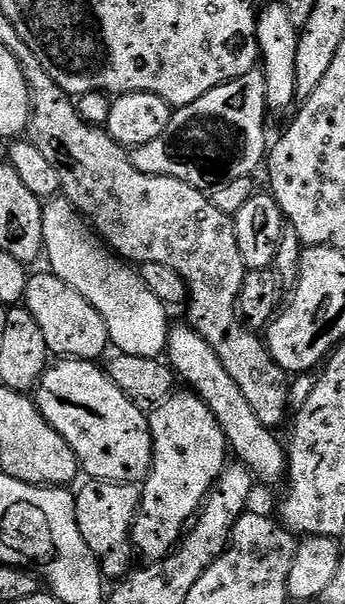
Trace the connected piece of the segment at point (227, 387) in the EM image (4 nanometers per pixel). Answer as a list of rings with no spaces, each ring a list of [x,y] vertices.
[[[173,324],[168,331],[166,361],[177,378],[183,384],[185,381],[188,384],[185,386],[190,387],[191,392],[197,397],[202,398],[206,407],[210,407],[210,411],[214,411],[214,419],[218,419],[231,452],[235,456],[236,453],[240,456],[237,458],[252,472],[253,478],[257,482],[265,481],[268,485],[276,485],[279,481],[281,484],[288,472],[288,455],[285,446],[282,441],[280,445],[279,439],[275,437],[276,433],[258,419],[253,408],[242,395],[241,388],[234,383],[234,379],[230,379],[226,367],[222,367],[222,359],[214,355],[214,347],[210,347],[210,343],[206,343],[206,339],[202,339],[202,335],[198,335],[198,331],[194,331],[191,325]]]

